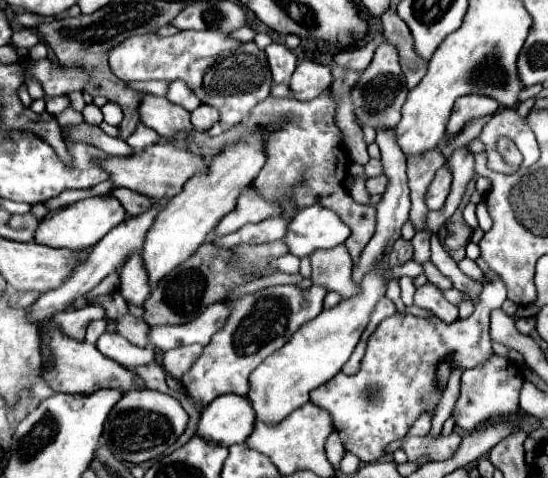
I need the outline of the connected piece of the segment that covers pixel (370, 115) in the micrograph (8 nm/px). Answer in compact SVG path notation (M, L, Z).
M382 43L374 53L372 63L362 71L360 79L350 89L350 97L354 103L354 113L356 113L358 125L370 125L372 129L386 131L386 129L392 129L400 121L400 109L402 109L406 95L408 95L408 87L404 85L400 73L402 73L402 69L398 63L396 49L392 49L392 45L388 45L388 43Z

